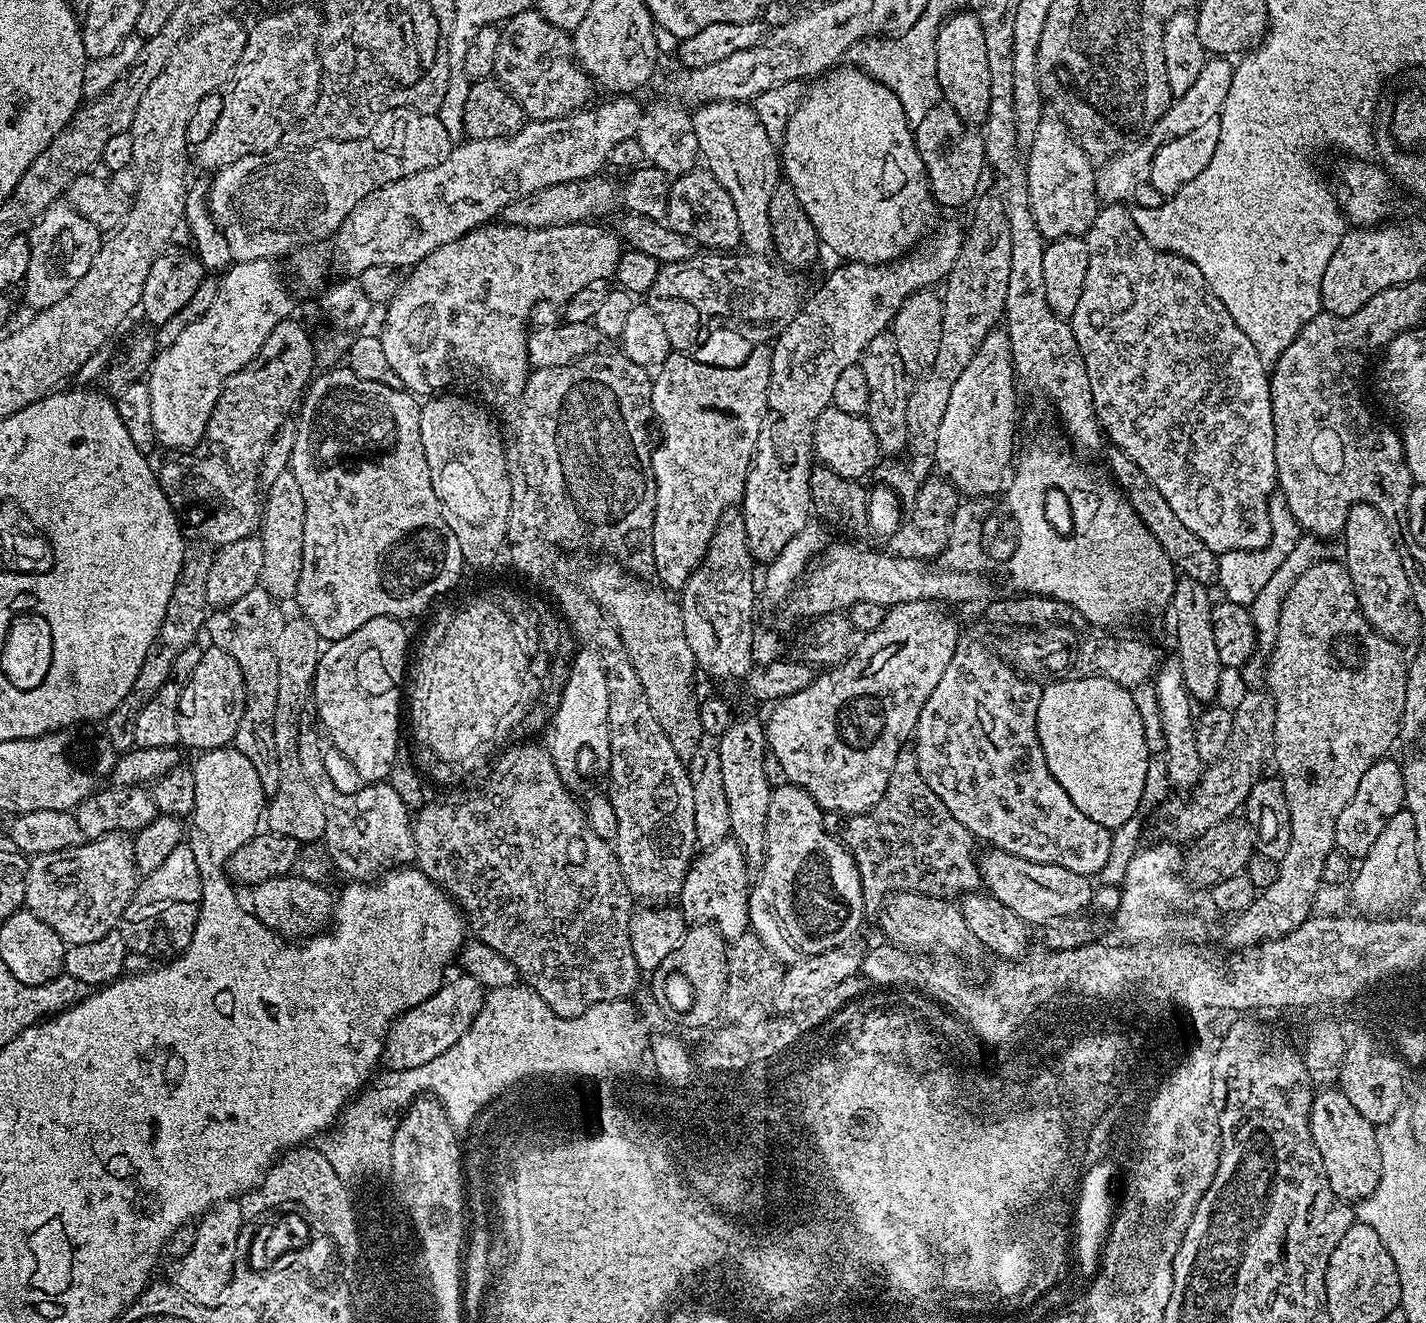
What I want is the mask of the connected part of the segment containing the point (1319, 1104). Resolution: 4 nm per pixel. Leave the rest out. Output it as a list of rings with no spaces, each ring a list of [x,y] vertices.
[[[1325,1087],[1313,1095],[1310,1134],[1314,1138],[1314,1146],[1318,1146],[1318,1154],[1322,1154],[1322,1166],[1326,1166],[1326,1178],[1330,1178],[1330,1190],[1334,1190],[1334,1194],[1338,1194],[1340,1200],[1359,1202],[1374,1194],[1374,1190],[1378,1190],[1378,1182],[1382,1178],[1382,1154],[1378,1150],[1377,1131],[1377,1125],[1362,1118],[1362,1114],[1354,1110],[1350,1098],[1346,1098],[1346,1094],[1341,1092],[1339,1087]]]

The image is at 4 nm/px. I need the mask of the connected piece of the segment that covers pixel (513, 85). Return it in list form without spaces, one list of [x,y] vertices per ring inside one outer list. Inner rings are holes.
[[[535,10],[519,12],[503,21],[492,76],[522,106],[529,121],[553,120],[579,112],[591,101],[588,99],[594,89],[588,73],[576,62],[571,35],[550,26]]]

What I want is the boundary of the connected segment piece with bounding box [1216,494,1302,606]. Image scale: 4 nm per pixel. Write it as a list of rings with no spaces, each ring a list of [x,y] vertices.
[[[1274,494],[1268,503],[1270,506],[1270,542],[1264,548],[1258,550],[1230,550],[1229,552],[1219,553],[1220,566],[1218,568],[1218,585],[1224,593],[1223,599],[1234,602],[1235,604],[1242,604],[1245,606],[1252,606],[1252,603],[1259,598],[1264,592],[1264,587],[1271,582],[1276,576],[1276,571],[1291,558],[1296,552],[1296,543],[1302,537],[1302,529],[1299,522],[1296,520],[1294,514],[1290,512],[1290,506],[1286,502],[1286,498],[1282,494]]]

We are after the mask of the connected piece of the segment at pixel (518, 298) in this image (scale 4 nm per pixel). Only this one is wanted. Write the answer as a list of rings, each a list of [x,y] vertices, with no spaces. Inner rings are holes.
[[[489,222],[478,228],[471,228],[466,235],[458,237],[457,240],[438,246],[436,250],[426,254],[426,258],[411,265],[410,271],[407,273],[409,276],[405,275],[401,279],[399,290],[383,309],[383,312],[385,311],[384,329],[379,329],[378,332],[382,354],[386,354],[386,362],[390,362],[393,377],[407,391],[420,398],[431,398],[437,394],[467,394],[488,406],[493,406],[492,404],[511,405],[512,401],[517,400],[522,394],[528,381],[530,365],[528,363],[527,340],[530,333],[529,316],[532,307],[539,300],[568,301],[582,287],[599,279],[609,279],[616,271],[616,263],[622,251],[622,241],[615,231],[608,229],[607,232],[606,229],[599,228],[598,225],[599,223],[596,222],[585,222],[583,224],[550,226],[549,228],[523,228],[517,224]]]

